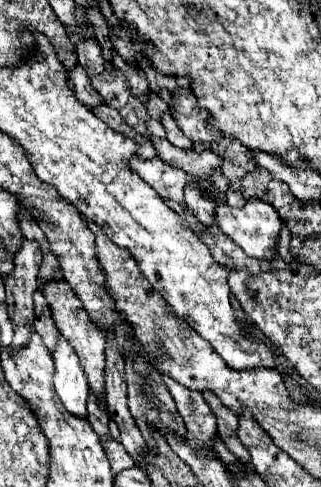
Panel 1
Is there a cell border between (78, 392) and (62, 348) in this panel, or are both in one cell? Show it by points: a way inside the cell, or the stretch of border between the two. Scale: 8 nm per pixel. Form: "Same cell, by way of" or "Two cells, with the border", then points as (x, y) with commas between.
Same cell, by way of (77, 391)

